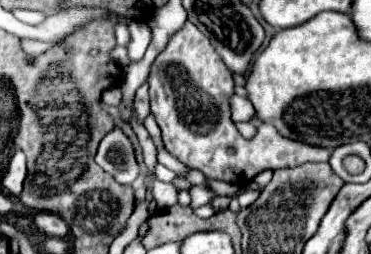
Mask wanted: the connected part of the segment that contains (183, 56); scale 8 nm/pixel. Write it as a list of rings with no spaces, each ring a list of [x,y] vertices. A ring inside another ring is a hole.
[[[190,21],[184,23],[180,31],[176,31],[166,49],[154,59],[150,67],[150,107],[156,117],[158,127],[162,129],[164,147],[184,165],[202,171],[210,179],[228,181],[228,183],[246,183],[252,181],[260,171],[282,169],[282,167],[297,167],[308,161],[328,161],[330,151],[324,147],[306,147],[306,143],[294,143],[282,137],[273,125],[261,123],[257,134],[251,140],[244,139],[230,119],[230,95],[234,93],[234,81],[230,69],[224,65],[220,55],[214,51],[210,39]]]

